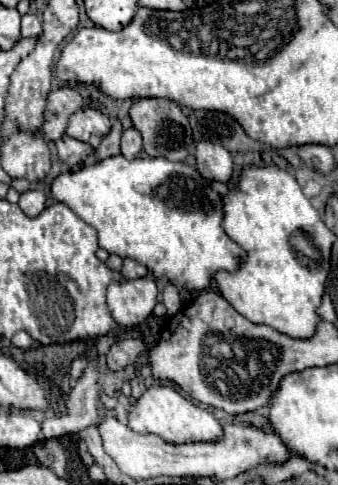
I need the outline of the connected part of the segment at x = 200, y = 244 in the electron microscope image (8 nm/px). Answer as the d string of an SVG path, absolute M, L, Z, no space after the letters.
M112 156L108 160L102 160L102 162L96 162L96 164L90 164L90 166L82 166L78 172L64 172L60 174L54 184L52 184L52 200L50 202L64 202L68 204L68 208L72 208L72 212L76 212L86 224L90 224L96 232L98 232L98 244L100 248L104 248L108 254L118 254L120 258L132 258L140 264L144 264L162 284L174 284L178 290L208 290L212 278L216 276L216 272L220 270L226 270L226 272L236 272L244 258L246 258L246 252L234 244L224 228L222 228L222 218L224 218L224 202L222 202L222 196L212 188L212 182L206 180L194 166L188 166L184 162L170 162L170 160L164 160L164 158L134 158L134 160L126 160L124 156Z

